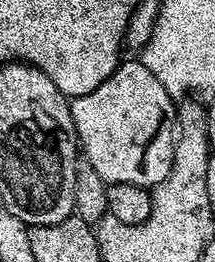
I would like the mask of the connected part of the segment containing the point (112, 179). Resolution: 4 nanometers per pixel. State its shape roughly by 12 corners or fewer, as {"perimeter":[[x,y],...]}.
{"perimeter":[[142,63],[74,98],[86,164],[108,185],[169,175],[177,105]]}

